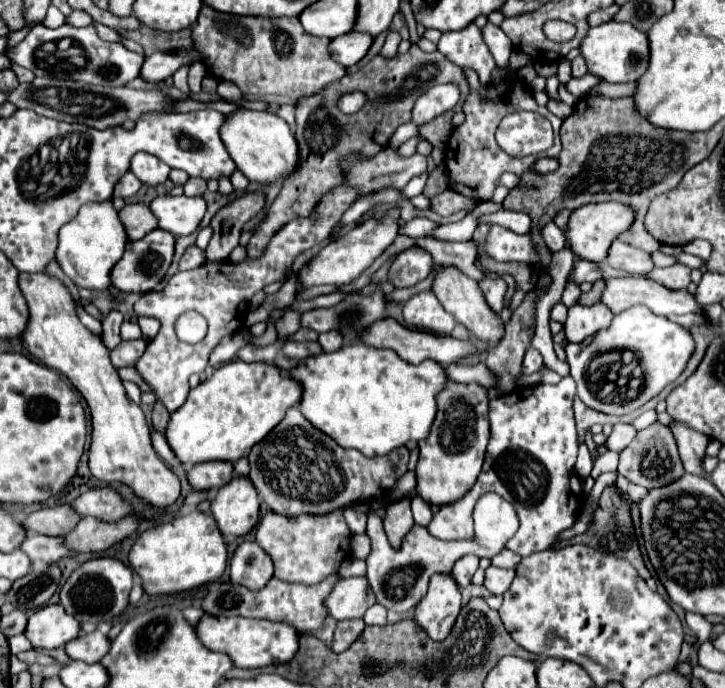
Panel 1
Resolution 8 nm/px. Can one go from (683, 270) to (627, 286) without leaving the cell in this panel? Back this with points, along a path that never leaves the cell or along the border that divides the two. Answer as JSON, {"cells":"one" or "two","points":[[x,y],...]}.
{"cells":"two","points":[[647,275],[650,279],[654,279],[654,281],[661,283],[661,286],[667,287],[668,289],[684,290],[688,288]]}

